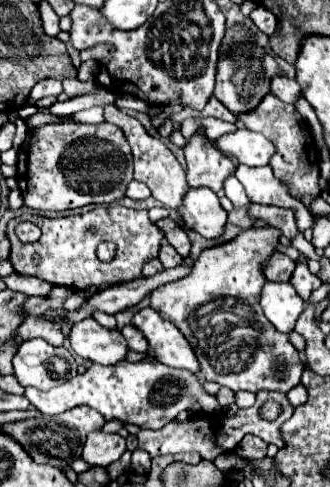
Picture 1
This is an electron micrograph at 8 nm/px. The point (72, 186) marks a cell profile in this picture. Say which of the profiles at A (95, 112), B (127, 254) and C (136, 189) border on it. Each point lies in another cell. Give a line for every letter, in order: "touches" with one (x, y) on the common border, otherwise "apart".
A: touches (86, 123)
B: touches (40, 211)
C: touches (126, 188)

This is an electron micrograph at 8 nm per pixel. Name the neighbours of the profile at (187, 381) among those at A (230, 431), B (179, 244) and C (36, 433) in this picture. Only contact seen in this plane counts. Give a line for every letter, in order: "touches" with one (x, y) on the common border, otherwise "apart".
A: touches (159, 427)
B: apart
C: touches (75, 407)

